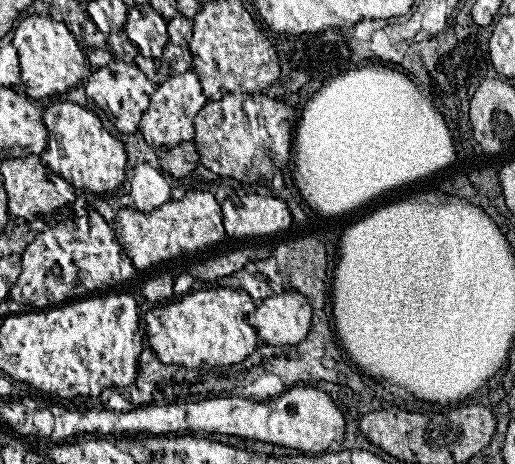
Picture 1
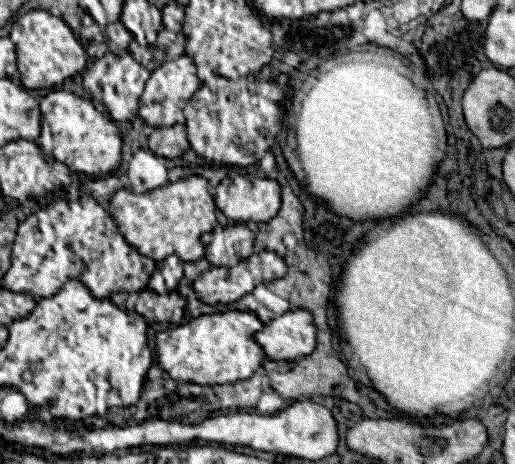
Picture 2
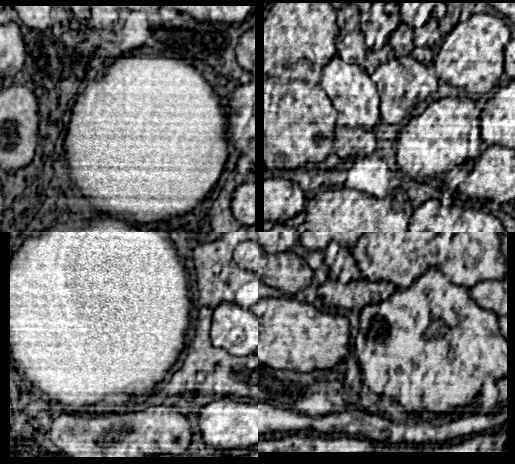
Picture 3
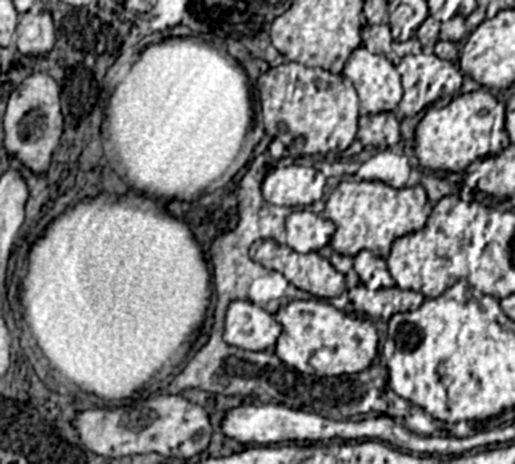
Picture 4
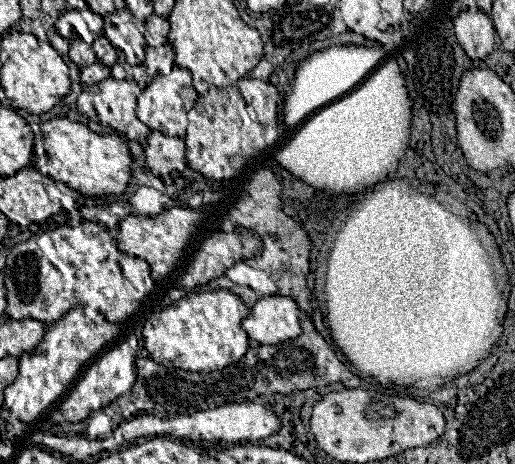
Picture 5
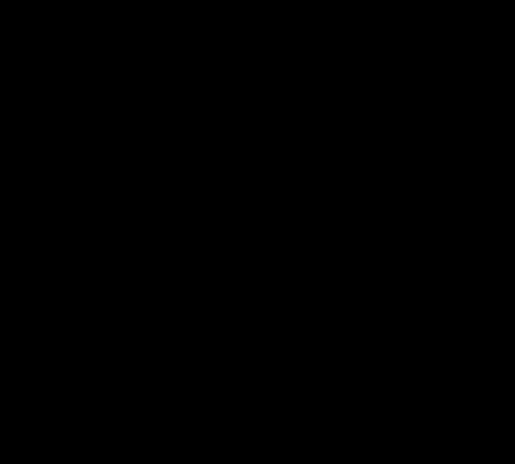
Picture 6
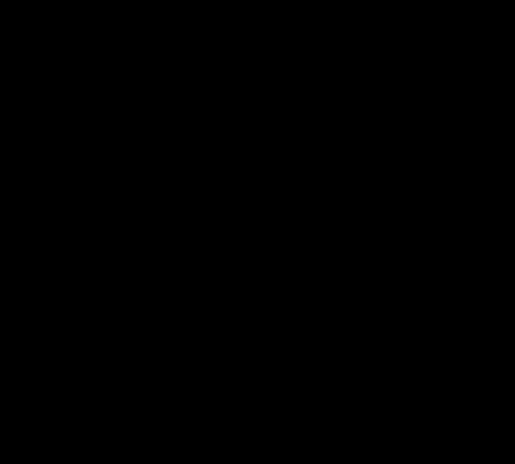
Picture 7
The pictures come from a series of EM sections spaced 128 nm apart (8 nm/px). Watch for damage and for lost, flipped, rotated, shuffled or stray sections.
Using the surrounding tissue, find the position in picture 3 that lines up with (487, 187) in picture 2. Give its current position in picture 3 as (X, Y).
(24, 192)

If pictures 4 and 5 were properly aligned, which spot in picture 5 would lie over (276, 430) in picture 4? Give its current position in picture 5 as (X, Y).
(254, 425)

